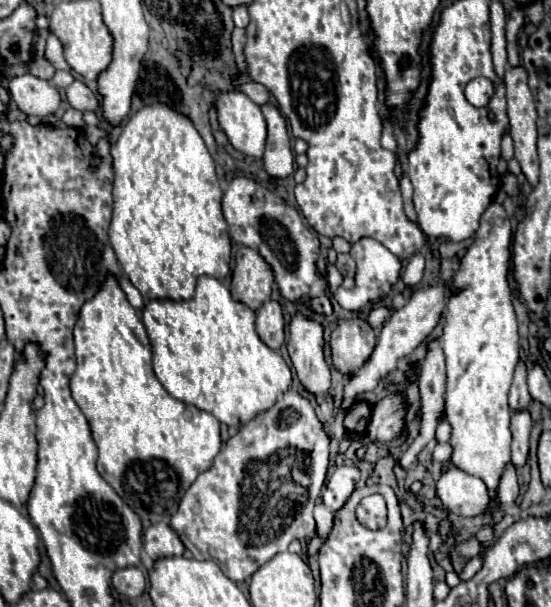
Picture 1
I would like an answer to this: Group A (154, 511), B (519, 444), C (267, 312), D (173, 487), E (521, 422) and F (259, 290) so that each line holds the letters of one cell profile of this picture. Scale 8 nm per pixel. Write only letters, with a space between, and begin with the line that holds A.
A D
B E
C
F

